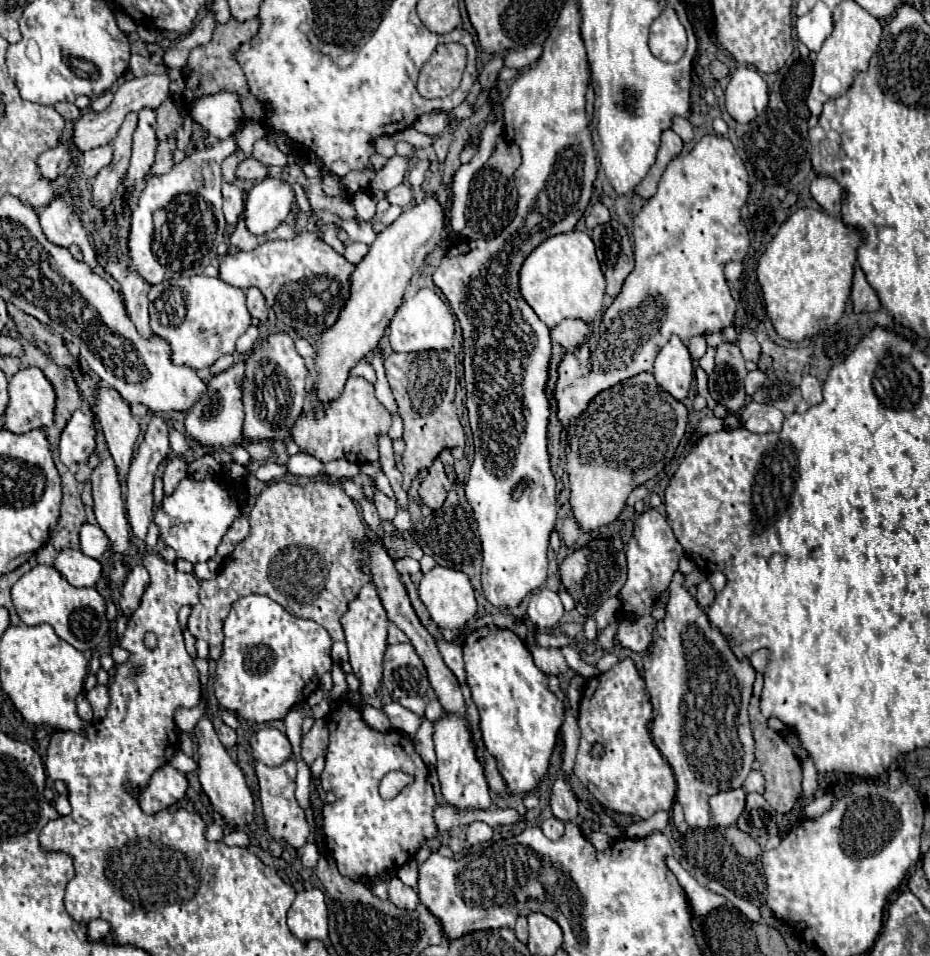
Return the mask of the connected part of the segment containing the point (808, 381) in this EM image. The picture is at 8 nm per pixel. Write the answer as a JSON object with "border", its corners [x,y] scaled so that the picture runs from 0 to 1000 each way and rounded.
{"border":[[[866,392],[863,394],[863,399],[861,399],[861,411],[863,411],[863,417],[870,424],[878,424],[878,422],[885,419],[885,415],[883,415],[883,401],[874,392]]]}

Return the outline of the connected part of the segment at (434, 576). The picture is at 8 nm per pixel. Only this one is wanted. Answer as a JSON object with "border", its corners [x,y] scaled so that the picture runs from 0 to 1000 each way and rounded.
{"border":[[[468,591],[461,599],[455,601],[451,610],[451,627],[457,631],[459,639],[463,641],[463,647],[474,658],[494,658],[513,641],[513,629],[511,629],[504,604],[496,597],[487,597],[474,591]]]}

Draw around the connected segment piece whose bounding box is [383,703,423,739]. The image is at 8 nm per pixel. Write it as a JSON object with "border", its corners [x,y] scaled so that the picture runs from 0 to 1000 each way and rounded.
{"border":[[[416,735],[416,737],[412,740],[412,744],[416,746],[416,750],[418,750],[418,754],[420,754],[420,760],[423,760],[425,765],[429,765],[429,767],[433,767],[433,769],[438,769],[438,771],[442,771],[442,773],[446,771],[448,763],[453,760],[453,754],[455,754],[453,748],[440,744],[440,742],[435,742],[435,740],[431,740],[429,735]]]}

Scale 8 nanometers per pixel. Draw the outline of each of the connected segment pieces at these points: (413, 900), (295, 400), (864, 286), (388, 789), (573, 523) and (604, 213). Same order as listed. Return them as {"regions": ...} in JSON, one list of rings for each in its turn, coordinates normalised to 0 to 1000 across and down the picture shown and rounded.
{"regions":[[[[423,917],[423,919],[418,922],[418,942],[420,942],[423,947],[427,947],[429,951],[444,953],[446,947],[451,945],[451,938],[448,938],[448,934],[446,934],[442,928],[438,928],[429,917]]],[[[296,348],[278,357],[263,380],[266,388],[261,396],[261,455],[268,459],[306,459],[315,449],[319,436],[324,434],[326,419],[330,413],[332,388],[326,380],[326,373],[319,369],[311,350]]],[[[919,277],[915,313],[919,317],[919,325],[943,325],[947,321],[947,315],[945,315],[941,302],[932,296],[930,286],[928,286],[928,281],[924,277]]],[[[420,806],[418,811],[412,813],[412,817],[410,817],[410,821],[408,821],[408,829],[410,829],[412,836],[423,836],[423,834],[427,834],[429,827],[435,825],[440,819],[442,819],[440,811],[429,809],[429,806]]],[[[612,539],[608,545],[605,545],[605,566],[610,568],[610,572],[614,572],[618,566],[620,566],[620,562],[623,562],[623,547],[620,547],[620,543],[616,541],[616,539]]],[[[640,212],[640,214],[635,214],[635,217],[629,221],[627,229],[629,229],[631,242],[635,242],[638,237],[642,237],[642,235],[646,235],[646,233],[655,233],[657,230],[655,219],[651,217],[648,212]]]]}

